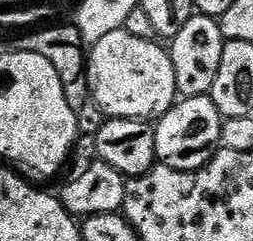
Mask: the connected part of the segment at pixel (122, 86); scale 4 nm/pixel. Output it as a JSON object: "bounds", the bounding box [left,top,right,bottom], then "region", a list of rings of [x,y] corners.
{"bounds":[87,29,177,121],"region":[[[126,29],[114,31],[105,37],[101,37],[101,41],[97,41],[90,48],[89,58],[87,60],[87,79],[91,83],[91,94],[93,103],[96,103],[101,110],[104,111],[104,116],[113,119],[145,119],[148,121],[157,121],[169,108],[174,107],[177,102],[177,77],[173,69],[173,61],[171,60],[171,52],[166,46],[160,45],[155,39],[142,39],[141,37],[133,37],[133,33],[129,33]]]}

